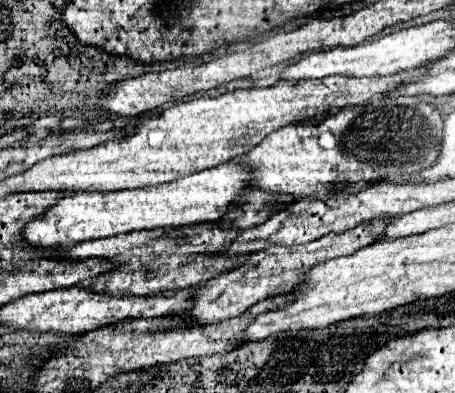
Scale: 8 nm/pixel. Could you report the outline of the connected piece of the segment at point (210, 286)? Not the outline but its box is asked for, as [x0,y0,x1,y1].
[192,217,392,323]

